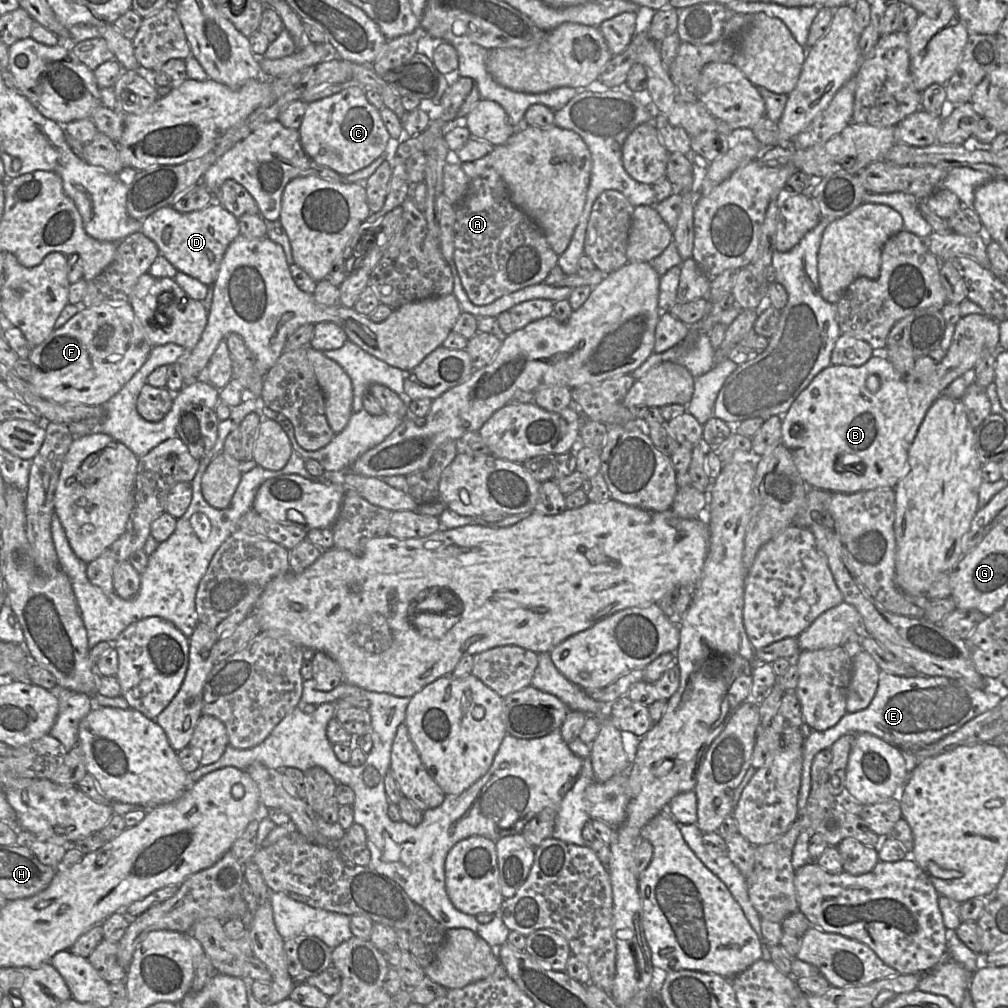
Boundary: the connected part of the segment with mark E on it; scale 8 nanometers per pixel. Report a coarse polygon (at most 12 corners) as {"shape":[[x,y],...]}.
{"shape":[[880,670],[867,708],[812,730],[802,746],[798,815],[811,765],[846,734],[868,733],[907,756],[1002,700],[944,676]]}

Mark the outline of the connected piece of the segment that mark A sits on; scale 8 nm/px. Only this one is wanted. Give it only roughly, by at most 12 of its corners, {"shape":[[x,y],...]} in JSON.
{"shape":[[492,168],[455,206],[454,262],[478,306],[558,258]]}

